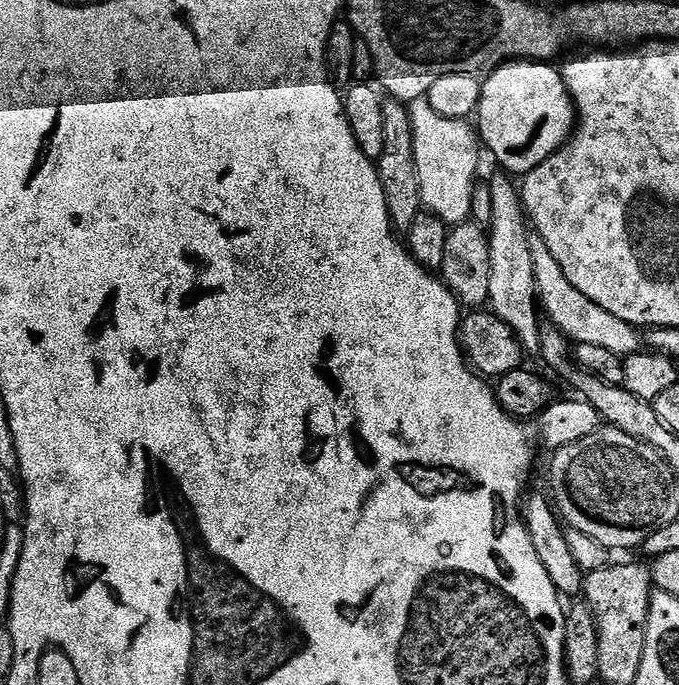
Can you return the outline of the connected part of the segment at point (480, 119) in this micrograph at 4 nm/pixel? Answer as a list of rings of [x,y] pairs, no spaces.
[[[505,62],[499,68],[489,71],[480,85],[480,100],[474,111],[474,124],[478,129],[478,140],[484,148],[501,164],[499,166],[512,178],[523,178],[546,158],[568,143],[574,127],[574,108],[569,97],[559,87],[548,88],[552,72],[544,62]]]

